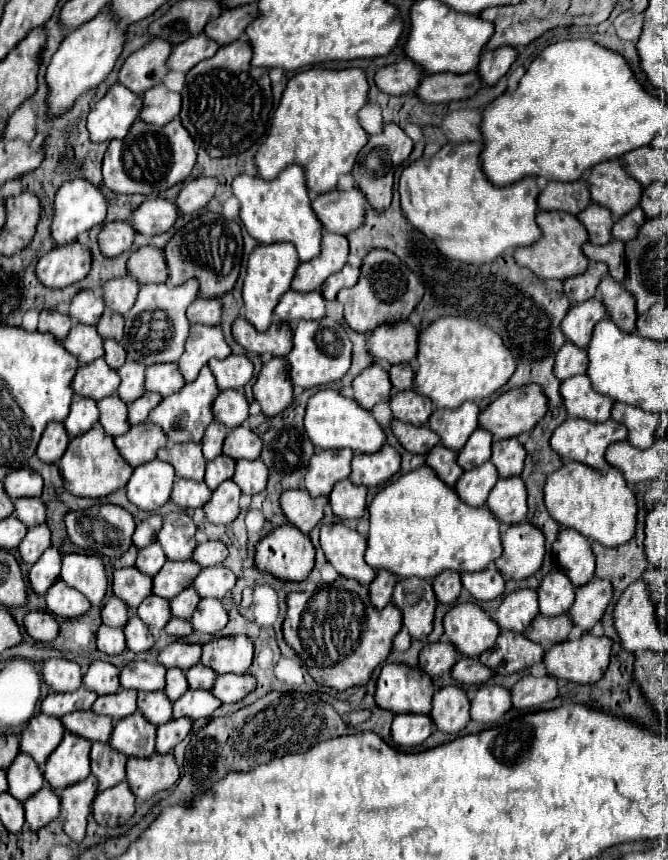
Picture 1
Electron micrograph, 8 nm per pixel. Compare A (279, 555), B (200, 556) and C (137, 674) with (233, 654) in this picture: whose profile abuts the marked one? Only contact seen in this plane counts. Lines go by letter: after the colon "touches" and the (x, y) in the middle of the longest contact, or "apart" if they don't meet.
A: apart
B: apart
C: apart

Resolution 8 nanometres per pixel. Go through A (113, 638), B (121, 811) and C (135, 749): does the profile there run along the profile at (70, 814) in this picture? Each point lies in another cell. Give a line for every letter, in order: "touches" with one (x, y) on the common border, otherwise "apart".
A: apart
B: touches (91, 803)
C: apart

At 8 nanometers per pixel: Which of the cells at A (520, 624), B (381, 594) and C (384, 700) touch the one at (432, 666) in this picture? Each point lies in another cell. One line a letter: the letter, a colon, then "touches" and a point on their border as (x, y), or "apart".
A: apart
B: apart
C: touches (424, 673)

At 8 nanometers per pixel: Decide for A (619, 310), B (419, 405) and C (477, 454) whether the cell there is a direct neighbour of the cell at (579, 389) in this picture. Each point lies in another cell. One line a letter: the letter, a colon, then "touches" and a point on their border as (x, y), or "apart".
A: apart
B: apart
C: apart

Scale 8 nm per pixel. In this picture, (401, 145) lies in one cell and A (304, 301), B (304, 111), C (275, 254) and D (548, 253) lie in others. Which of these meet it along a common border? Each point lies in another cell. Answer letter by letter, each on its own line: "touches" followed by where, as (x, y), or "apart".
A: apart
B: touches (357, 153)
C: apart
D: apart

